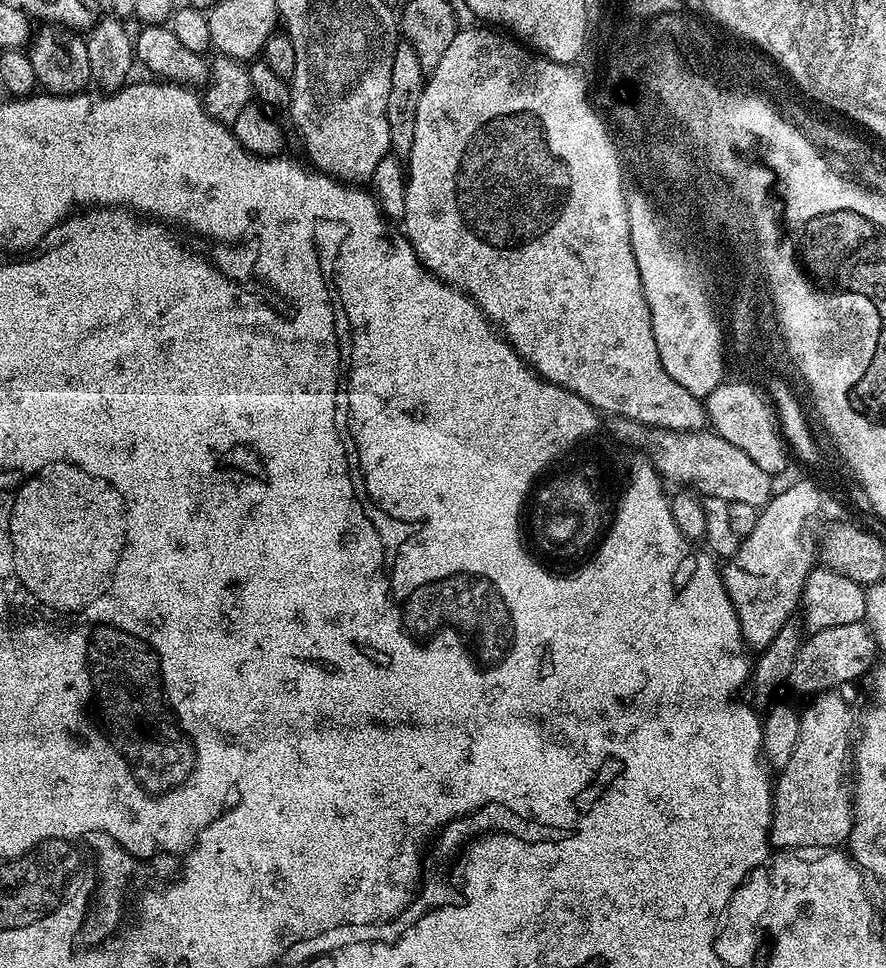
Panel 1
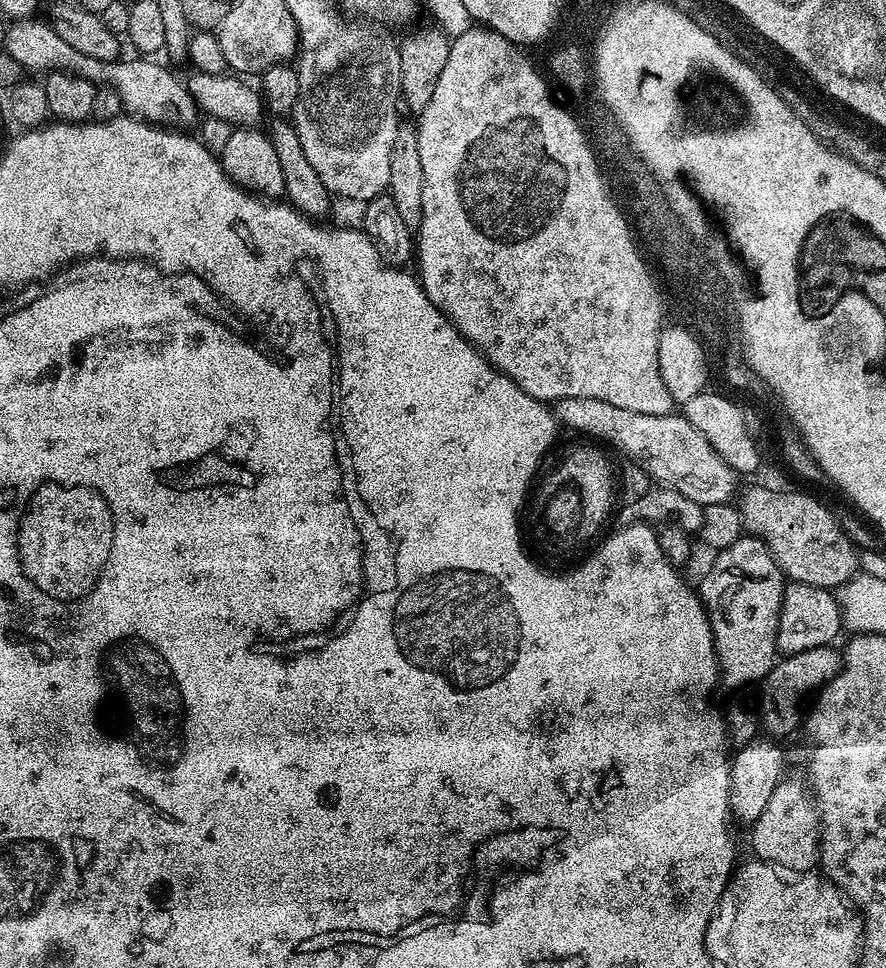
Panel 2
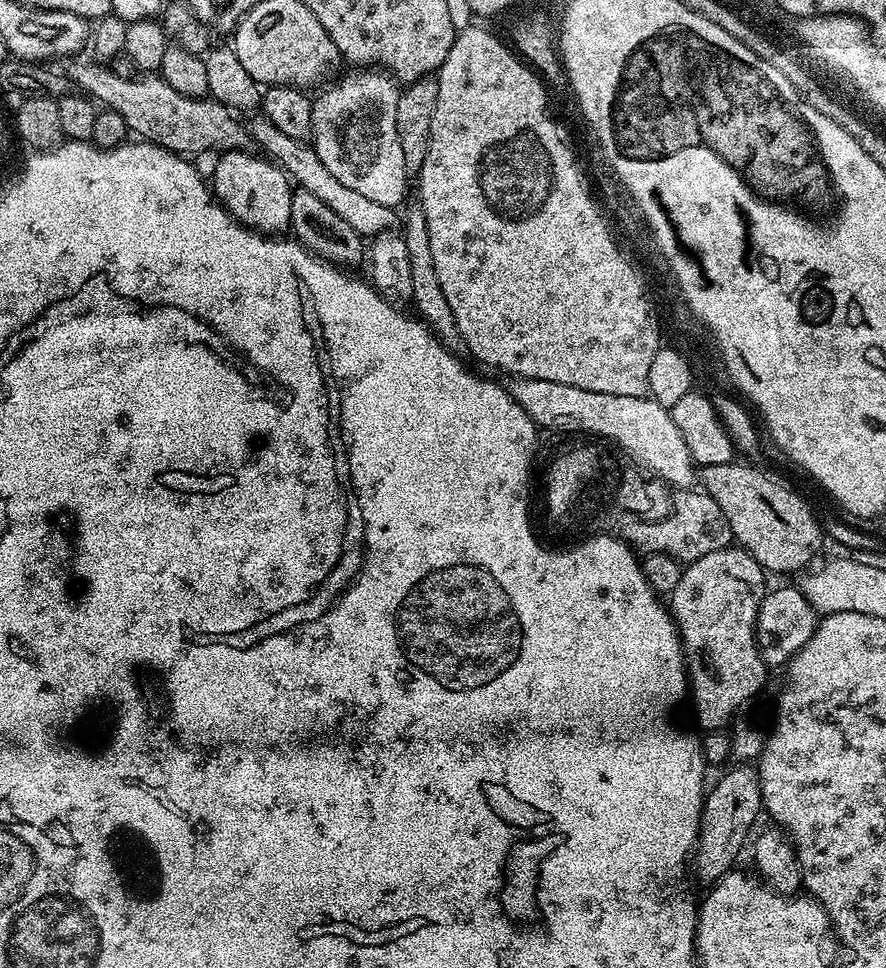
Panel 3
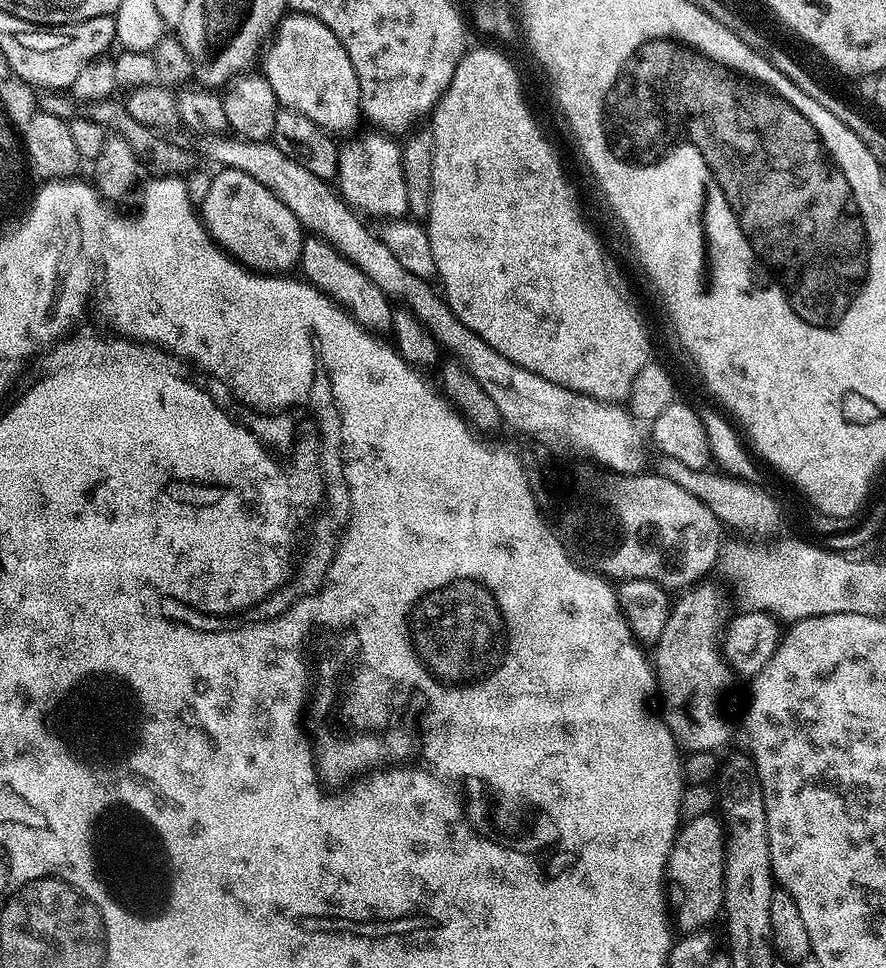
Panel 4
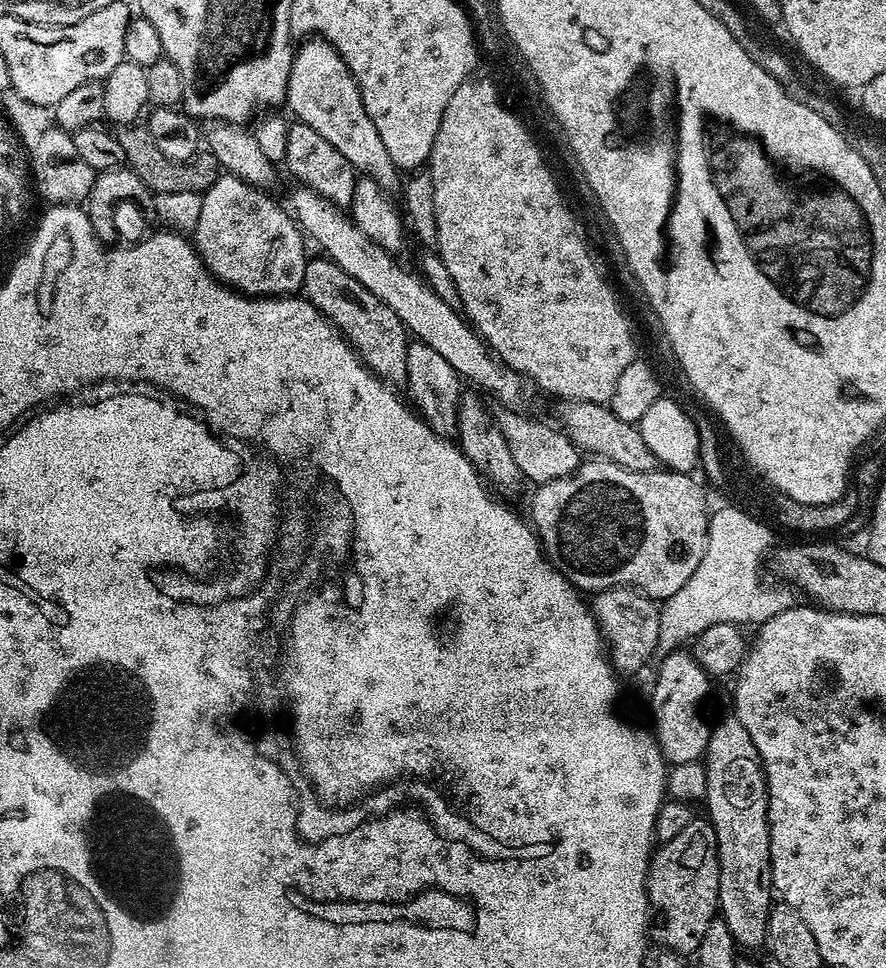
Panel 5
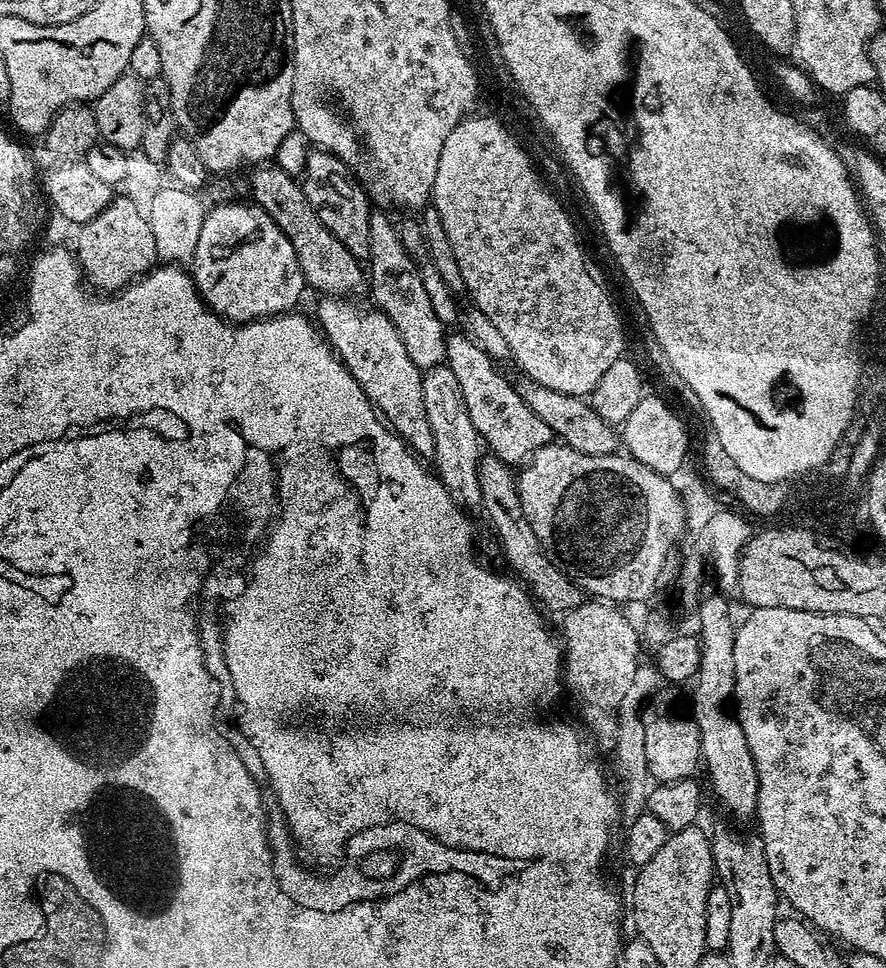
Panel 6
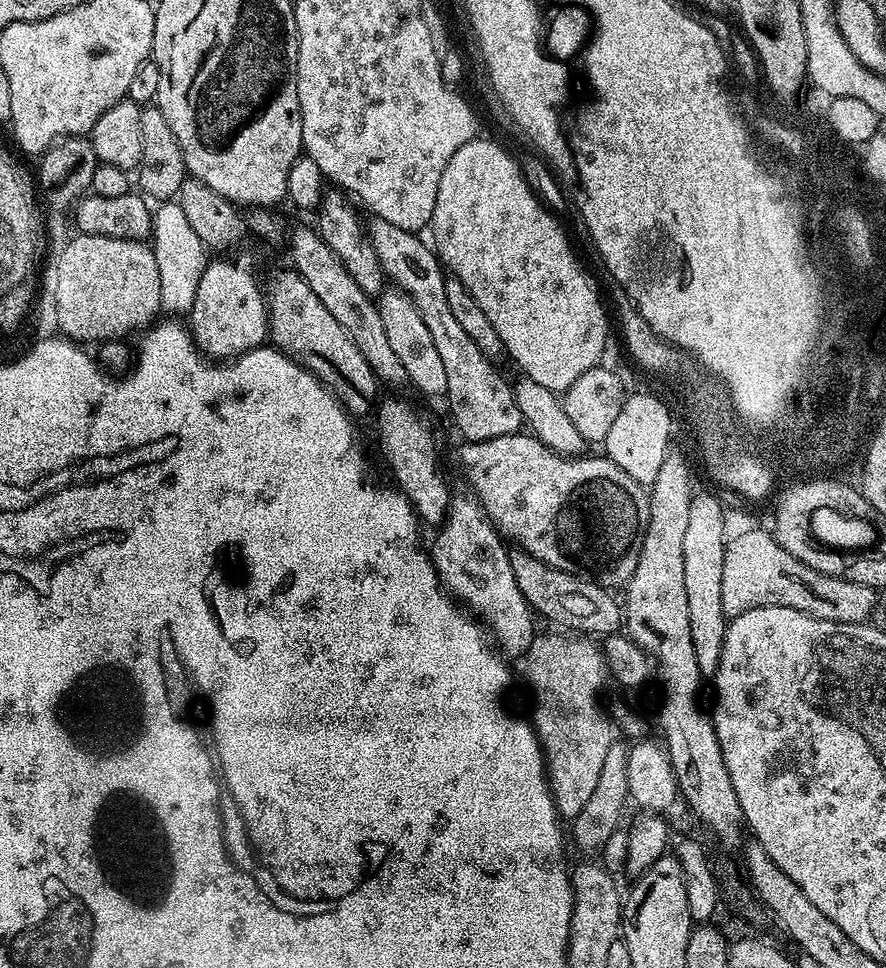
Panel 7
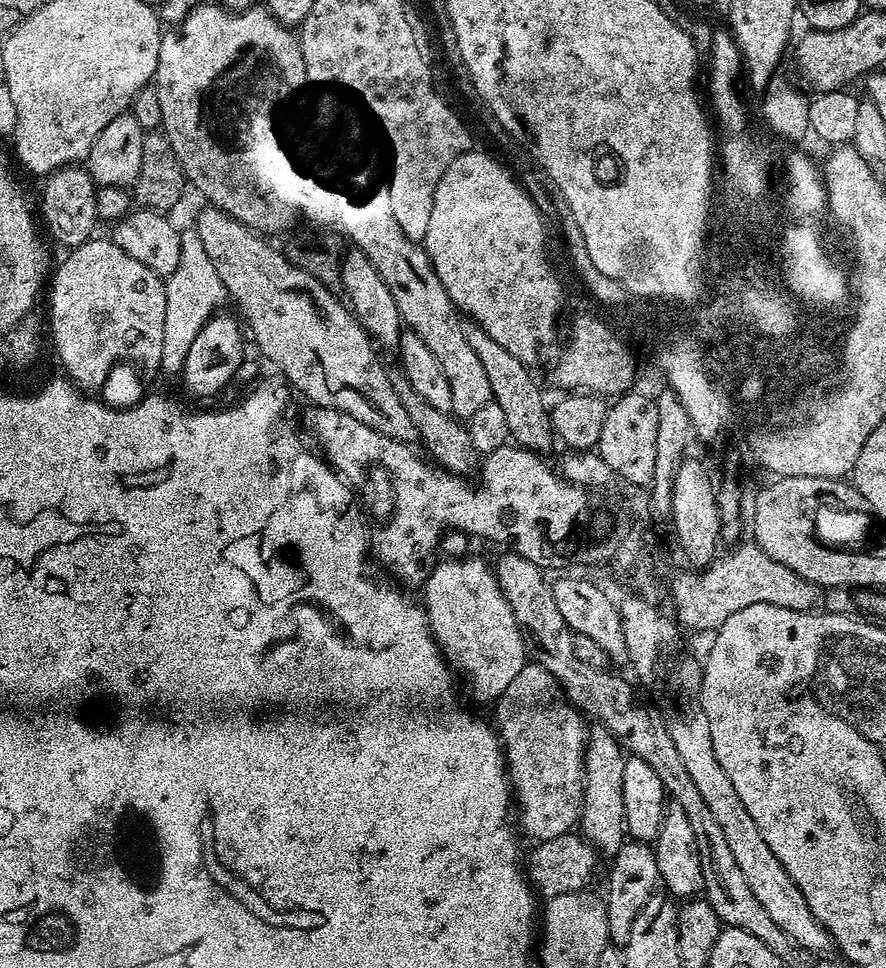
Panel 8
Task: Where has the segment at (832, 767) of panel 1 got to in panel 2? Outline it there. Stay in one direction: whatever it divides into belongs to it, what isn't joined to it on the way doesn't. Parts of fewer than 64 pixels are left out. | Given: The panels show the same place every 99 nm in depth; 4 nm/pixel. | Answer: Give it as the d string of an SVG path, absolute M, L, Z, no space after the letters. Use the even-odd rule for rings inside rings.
M782 778L778 786L774 786L774 794L770 794L766 810L762 810L762 814L758 814L758 818L750 826L752 848L756 851L753 852L755 859L765 860L780 870L789 868L792 871L789 873L792 874L804 874L815 869L818 864L822 813L811 787L803 779L788 779Z

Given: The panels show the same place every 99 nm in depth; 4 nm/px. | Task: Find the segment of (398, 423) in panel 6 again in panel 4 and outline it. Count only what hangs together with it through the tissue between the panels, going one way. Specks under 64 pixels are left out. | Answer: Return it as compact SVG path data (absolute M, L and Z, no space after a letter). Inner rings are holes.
M305 235L298 268L299 271L304 271L301 272L303 279L351 312L365 328L371 328L377 334L387 333L391 329L393 301L385 296L383 290L361 268L340 253L323 235Z

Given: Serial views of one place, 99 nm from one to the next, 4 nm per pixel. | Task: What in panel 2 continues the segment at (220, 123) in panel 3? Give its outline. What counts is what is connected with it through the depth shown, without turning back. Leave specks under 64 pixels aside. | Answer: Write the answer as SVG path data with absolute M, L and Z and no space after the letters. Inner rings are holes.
M18 18L11 24L13 25L7 30L2 44L10 56L23 66L23 69L69 72L73 76L85 77L95 84L106 83L117 91L123 109L129 115L158 126L184 130L199 121L200 111L196 107L193 96L188 92L187 85L181 79L179 81L166 67L152 61L155 59L136 58L140 60L132 61L126 58L105 63L69 46L58 36L52 25L47 21L40 21L40 18Z

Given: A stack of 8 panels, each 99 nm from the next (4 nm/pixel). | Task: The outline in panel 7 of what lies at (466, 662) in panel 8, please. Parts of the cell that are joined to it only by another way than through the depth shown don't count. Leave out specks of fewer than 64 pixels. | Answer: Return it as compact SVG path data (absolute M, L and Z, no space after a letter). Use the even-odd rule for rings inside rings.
M468 490L458 493L457 496L455 493L449 499L447 517L437 532L440 533L437 534L432 548L430 544L430 555L441 584L461 605L471 609L485 625L492 624L490 632L495 643L509 657L523 657L532 644L534 612L529 608L522 590L518 590L518 582L514 582L514 570L510 570L508 557L509 549L504 548L505 541L496 531L495 524L484 513L480 499Z

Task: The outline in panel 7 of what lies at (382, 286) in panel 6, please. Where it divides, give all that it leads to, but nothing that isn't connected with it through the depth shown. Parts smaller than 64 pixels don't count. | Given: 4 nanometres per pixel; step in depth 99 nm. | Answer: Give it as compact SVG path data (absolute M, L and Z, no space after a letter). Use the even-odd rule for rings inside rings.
M388 286L378 297L378 307L382 326L386 326L386 338L390 341L394 354L398 354L402 366L406 366L409 385L413 389L416 387L424 396L443 397L448 391L446 366L434 346L430 329L427 328L426 322L422 322L422 314L418 314L418 306L414 306L412 299L399 288Z

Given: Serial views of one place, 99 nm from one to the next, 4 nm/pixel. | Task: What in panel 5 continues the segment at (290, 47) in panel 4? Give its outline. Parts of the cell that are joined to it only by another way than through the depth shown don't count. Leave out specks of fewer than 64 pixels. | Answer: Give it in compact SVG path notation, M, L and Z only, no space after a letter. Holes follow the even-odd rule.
M308 38L295 49L288 79L286 108L293 112L299 123L310 126L338 150L363 177L378 182L383 192L396 194L402 188L402 172L390 158L390 150L382 142L366 106L362 102L360 86L356 75L346 66L346 62L334 50L330 42L319 38Z

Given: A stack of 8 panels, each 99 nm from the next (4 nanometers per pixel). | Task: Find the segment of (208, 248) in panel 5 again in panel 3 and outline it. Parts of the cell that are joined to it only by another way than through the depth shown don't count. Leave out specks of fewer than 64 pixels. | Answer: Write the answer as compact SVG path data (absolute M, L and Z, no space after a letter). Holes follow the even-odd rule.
M225 151L221 155L217 168L214 170L210 181L210 187L217 200L224 205L224 209L236 219L237 224L242 224L246 228L253 228L261 234L280 234L290 225L290 202L294 191L293 181L287 172L279 164L263 155L251 156L252 152L245 151Z

